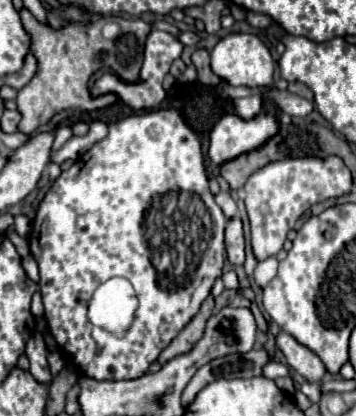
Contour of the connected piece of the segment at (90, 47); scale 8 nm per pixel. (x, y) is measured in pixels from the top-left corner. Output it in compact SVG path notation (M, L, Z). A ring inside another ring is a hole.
M102 16L102 20L90 24L66 22L58 30L54 30L50 24L24 24L24 28L32 38L32 54L38 60L38 72L18 92L16 98L18 112L22 114L18 130L24 134L32 134L40 124L48 122L58 110L68 110L68 108L100 110L104 106L114 104L116 94L104 94L96 98L90 94L88 88L90 76L98 70L112 70L124 82L136 82L142 66L144 42L152 30L150 24L140 18L124 20L122 16ZM108 22L116 22L122 28L116 40L106 40L102 36L102 28Z

